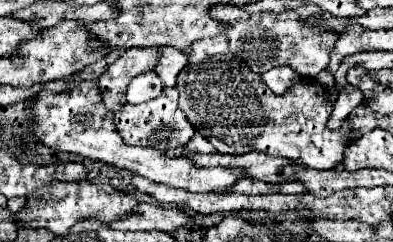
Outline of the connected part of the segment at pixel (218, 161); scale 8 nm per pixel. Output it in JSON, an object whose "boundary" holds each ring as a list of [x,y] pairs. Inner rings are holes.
{"boundary":[[[184,149],[184,157],[188,157],[196,167],[238,167],[242,169],[240,177],[250,177],[266,183],[282,183],[282,175],[278,169],[290,165],[288,159],[270,157],[264,153],[246,153],[246,155],[220,155],[218,151],[210,153],[194,153]]]}

